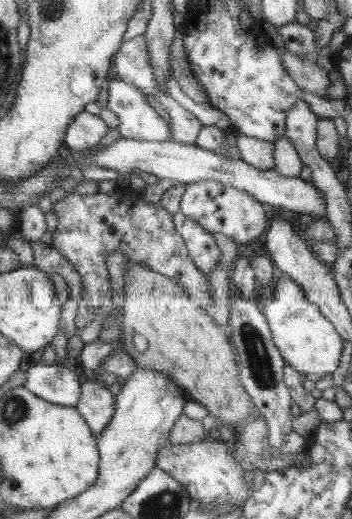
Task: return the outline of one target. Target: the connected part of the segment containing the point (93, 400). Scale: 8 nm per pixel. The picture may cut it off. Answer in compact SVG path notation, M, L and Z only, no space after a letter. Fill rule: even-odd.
M87 375L82 384L82 394L76 409L99 436L116 415L116 395L106 385Z

